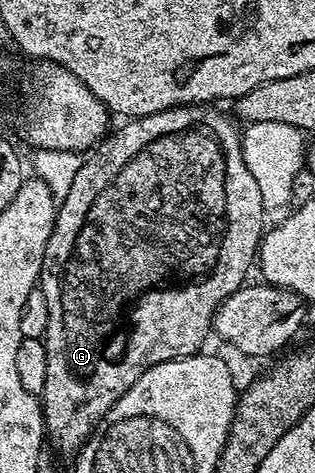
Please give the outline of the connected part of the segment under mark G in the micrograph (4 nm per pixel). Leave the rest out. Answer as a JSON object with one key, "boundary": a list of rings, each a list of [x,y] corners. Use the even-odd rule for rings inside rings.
{"boundary":[[[184,137],[186,141],[162,139],[150,141],[150,145],[142,145],[142,153],[138,153],[138,162],[130,165],[130,169],[122,169],[118,177],[114,177],[114,185],[110,189],[102,189],[90,197],[78,197],[78,185],[72,185],[70,194],[61,198],[58,217],[54,220],[54,234],[46,248],[44,272],[40,278],[40,288],[48,299],[48,315],[50,322],[46,328],[46,350],[48,351],[48,379],[44,379],[44,391],[40,394],[44,433],[54,444],[53,452],[77,454],[82,446],[90,440],[92,434],[103,424],[106,412],[124,396],[153,365],[165,361],[173,361],[175,357],[192,357],[203,348],[206,336],[212,333],[212,322],[218,308],[247,280],[246,272],[250,264],[255,264],[261,246],[264,231],[258,227],[258,194],[254,193],[256,179],[250,181],[222,181],[222,167],[217,149],[208,137]],[[246,185],[246,193],[226,193],[226,189],[242,189]]]}

